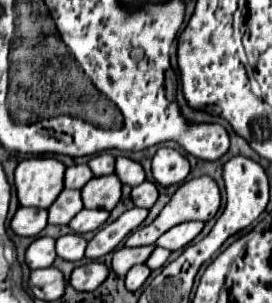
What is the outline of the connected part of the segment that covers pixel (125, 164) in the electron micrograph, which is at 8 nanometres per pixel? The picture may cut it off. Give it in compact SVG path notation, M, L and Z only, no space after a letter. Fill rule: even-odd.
M117 156L117 170L115 170L121 178L123 184L129 186L139 186L145 180L145 170L139 162L125 158L125 156Z

